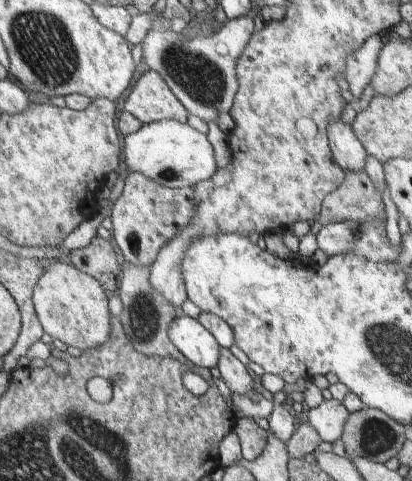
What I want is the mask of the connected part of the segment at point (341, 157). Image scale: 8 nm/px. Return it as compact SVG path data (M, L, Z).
M339 119L328 123L326 128L328 147L335 164L346 174L347 171L361 171L368 154L355 138L352 128Z

